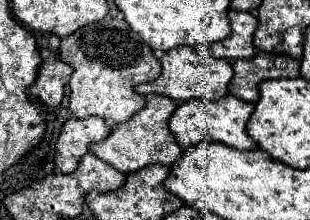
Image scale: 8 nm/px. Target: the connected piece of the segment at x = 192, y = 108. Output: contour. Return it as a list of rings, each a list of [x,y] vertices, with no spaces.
[[[226,95],[218,101],[202,101],[202,99],[190,99],[178,105],[178,109],[174,111],[174,115],[170,117],[168,125],[170,131],[174,133],[176,141],[180,143],[180,147],[192,147],[198,143],[222,143],[240,151],[250,151],[256,149],[258,143],[246,133],[246,123],[250,119],[250,115],[254,113],[254,103],[242,101],[238,97]]]

